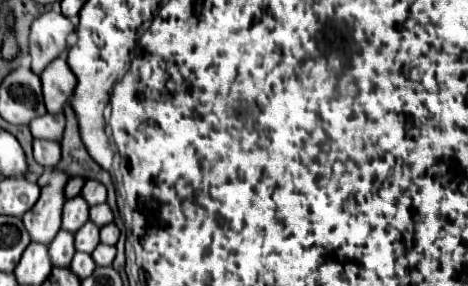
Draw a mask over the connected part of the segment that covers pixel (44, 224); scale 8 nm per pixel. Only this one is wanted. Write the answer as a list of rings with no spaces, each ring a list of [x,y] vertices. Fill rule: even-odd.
[[[46,169],[38,185],[42,187],[40,199],[36,205],[22,217],[24,227],[30,233],[30,239],[42,245],[50,245],[56,233],[60,231],[62,221],[62,205],[64,205],[64,185],[68,177],[64,173],[56,173],[56,169]]]

